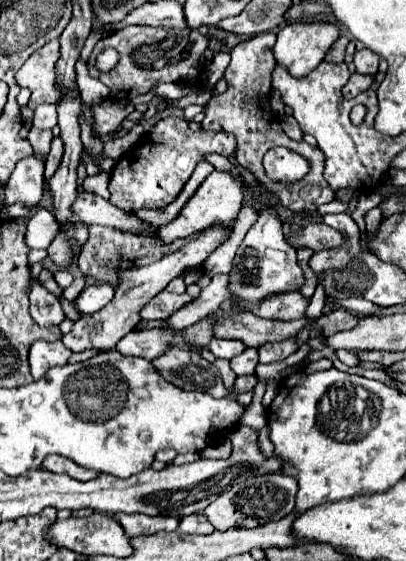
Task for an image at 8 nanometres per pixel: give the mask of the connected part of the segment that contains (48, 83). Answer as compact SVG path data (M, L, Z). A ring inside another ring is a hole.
M59 39L50 40L40 50L36 50L16 72L16 82L30 88L32 96L28 106L34 110L42 102L60 102L62 92L56 82L56 62L60 58Z

